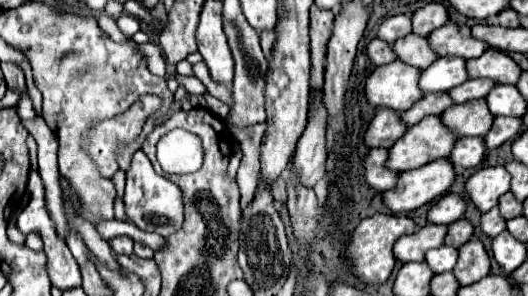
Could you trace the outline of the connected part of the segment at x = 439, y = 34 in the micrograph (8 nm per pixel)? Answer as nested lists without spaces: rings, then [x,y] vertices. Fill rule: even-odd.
[[[449,21],[447,25],[435,29],[429,37],[429,45],[437,51],[437,55],[461,55],[465,59],[479,57],[487,51],[487,43],[475,39],[473,35],[463,35],[459,25]]]

